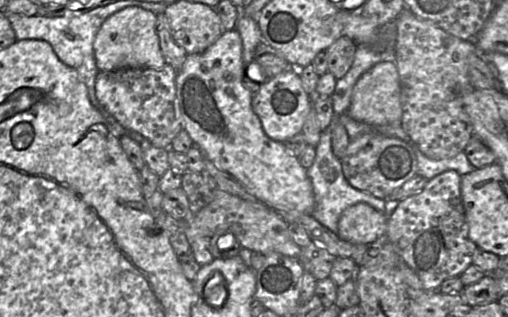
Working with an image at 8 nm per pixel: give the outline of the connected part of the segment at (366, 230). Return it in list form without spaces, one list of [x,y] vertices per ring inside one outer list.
[[[357,203],[346,208],[338,222],[340,239],[369,245],[386,234],[388,217],[367,203]]]

